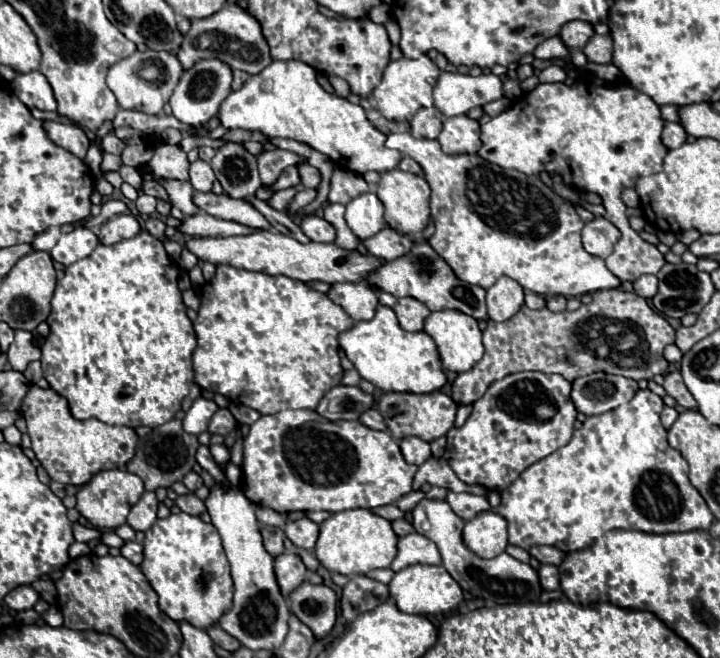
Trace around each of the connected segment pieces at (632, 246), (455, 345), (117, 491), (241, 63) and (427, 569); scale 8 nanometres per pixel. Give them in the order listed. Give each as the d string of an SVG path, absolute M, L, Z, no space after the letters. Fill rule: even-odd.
M593 74L593 80L591 80L591 76L581 76L571 86L567 86L563 82L539 84L535 90L517 98L499 116L481 124L481 148L477 154L481 158L485 158L487 162L493 162L501 168L519 170L533 178L539 178L541 172L547 172L549 176L561 174L563 182L569 188L575 186L579 190L599 194L603 198L603 206L607 210L605 218L609 222L613 222L621 232L621 240L615 244L613 254L605 260L607 268L619 280L633 282L643 274L657 274L661 270L661 266L665 264L665 258L653 244L645 242L629 226L629 220L625 216L627 206L621 200L621 192L625 188L635 188L635 182L641 176L653 176L663 170L663 158L667 154L667 148L661 142L663 126L665 126L665 120L661 118L661 110L647 94L643 94L627 84L611 84L611 82L601 80L599 76Z
M441 310L441 312L431 312L427 316L425 328L423 328L437 344L441 362L445 370L451 372L467 372L471 370L481 358L483 358L483 342L481 342L481 330L475 318L459 312L459 310Z
M105 470L91 478L89 484L81 486L77 492L77 510L85 516L97 530L115 530L127 522L131 506L143 496L143 480L125 470Z
M229 4L225 8L221 8L219 12L215 12L213 16L201 18L201 20L193 20L191 22L191 30L185 34L185 42L177 54L179 62L183 64L185 70L189 70L195 62L205 60L205 58L217 58L221 62L225 62L231 68L243 70L247 74L259 74L269 62L269 46L259 30L259 22L255 22L255 18L251 18L243 8L239 8L237 4ZM203 34L203 48L197 48L193 42Z
M415 564L397 572L389 582L389 592L391 598L397 602L399 610L407 614L423 614L423 616L455 612L459 604L465 600L459 582L455 582L455 578L451 578L451 574L443 566L427 566L427 564Z

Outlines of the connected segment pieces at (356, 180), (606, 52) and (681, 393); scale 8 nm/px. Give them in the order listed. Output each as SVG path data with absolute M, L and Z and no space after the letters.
M339 166L333 170L329 202L349 204L353 198L357 198L359 194L365 194L365 192L371 192L371 188L361 174L351 174L349 170L343 170Z
M595 34L591 38L591 42L587 42L587 46L583 48L583 54L593 64L611 64L611 60L613 60L613 40L611 40L611 36L609 34L607 36Z
M669 372L669 374L665 376L663 388L667 390L669 396L673 396L673 398L677 400L679 406L689 408L689 410L695 410L695 408L697 408L697 402L695 402L695 398L691 396L691 392L687 390L687 386L685 386L685 382L683 382L683 378L681 378L679 372Z

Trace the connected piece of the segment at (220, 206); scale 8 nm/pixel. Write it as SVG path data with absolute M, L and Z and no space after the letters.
M195 192L193 194L193 204L215 216L215 218L221 218L221 220L233 220L233 222L239 222L239 224L245 224L253 230L269 230L271 224L267 222L267 218L257 212L247 200L233 200L233 198L227 198L227 194L221 194L221 196L215 196L213 192Z

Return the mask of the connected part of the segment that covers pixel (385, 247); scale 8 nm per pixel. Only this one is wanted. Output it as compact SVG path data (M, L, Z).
M393 228L381 230L379 234L367 238L363 244L369 250L369 254L373 252L373 256L379 256L385 260L397 260L397 258L409 254L413 248L413 242L407 236L395 232Z

